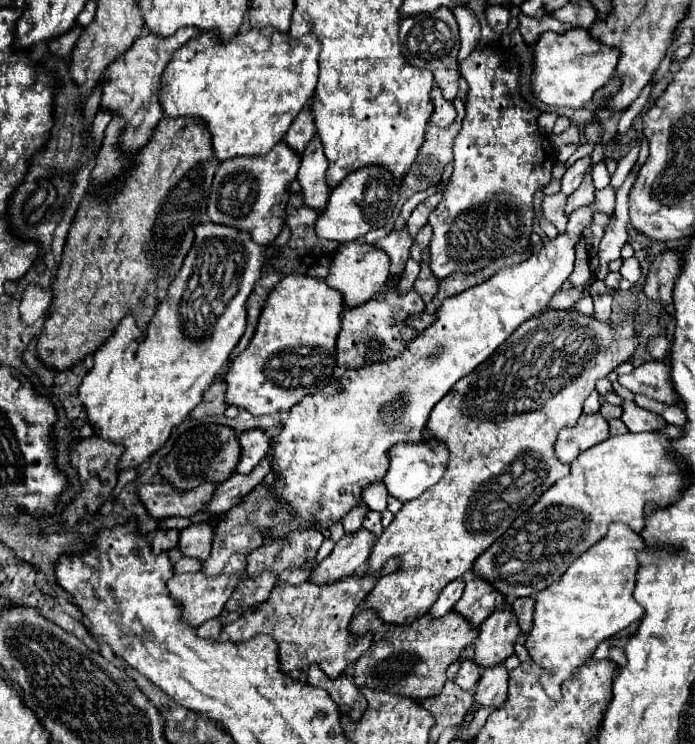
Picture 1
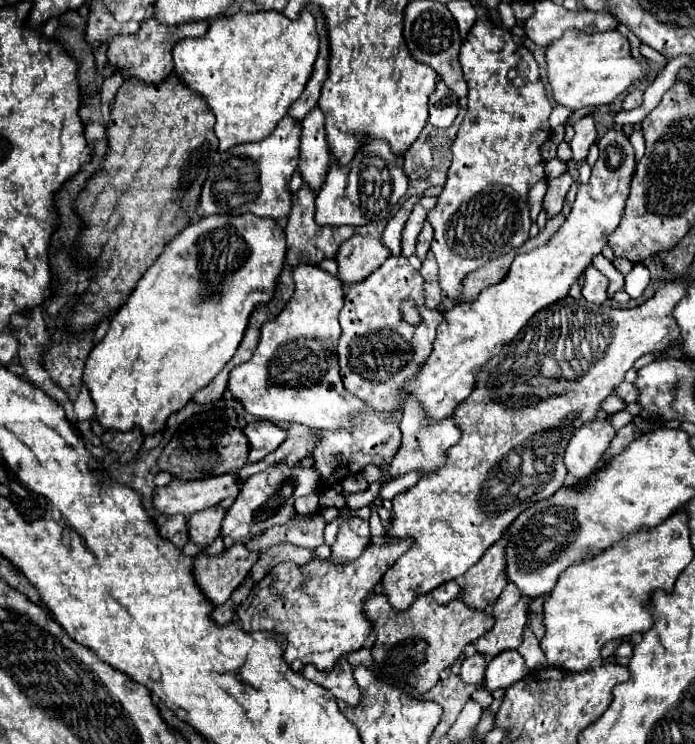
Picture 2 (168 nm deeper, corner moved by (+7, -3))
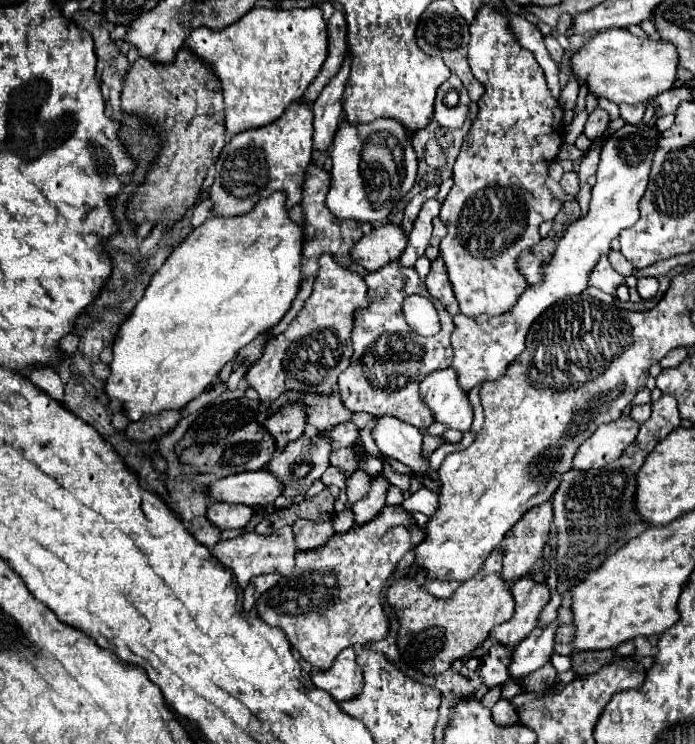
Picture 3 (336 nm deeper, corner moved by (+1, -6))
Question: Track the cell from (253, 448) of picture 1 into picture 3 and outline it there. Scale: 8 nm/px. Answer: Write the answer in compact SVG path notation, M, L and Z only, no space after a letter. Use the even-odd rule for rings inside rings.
M292 402L292 404L284 404L276 414L272 414L264 422L264 428L274 436L276 446L282 450L288 442L304 434L306 418L308 418L306 406L302 402Z

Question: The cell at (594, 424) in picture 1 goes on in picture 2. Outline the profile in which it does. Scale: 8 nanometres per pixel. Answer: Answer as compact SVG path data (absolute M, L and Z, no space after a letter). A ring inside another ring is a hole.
M596 417L578 427L576 433L572 433L564 453L564 465L568 469L568 475L572 479L588 477L596 467L596 461L600 461L600 457L606 453L614 435L616 433L608 419Z

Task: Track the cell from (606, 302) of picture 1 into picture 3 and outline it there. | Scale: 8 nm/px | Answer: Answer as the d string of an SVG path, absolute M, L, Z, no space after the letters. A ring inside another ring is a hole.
M602 256L602 260L598 260L598 264L594 266L594 272L590 272L590 286L614 296L620 284L624 284L624 278L610 266L608 258Z

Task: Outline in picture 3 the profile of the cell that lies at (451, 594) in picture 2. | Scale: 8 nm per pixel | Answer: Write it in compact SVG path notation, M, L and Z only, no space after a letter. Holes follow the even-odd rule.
M426 580L426 584L424 584L424 588L426 588L430 594L440 596L440 598L452 596L458 586L460 586L460 584L454 582L454 580L452 580L452 582L450 582L450 580Z

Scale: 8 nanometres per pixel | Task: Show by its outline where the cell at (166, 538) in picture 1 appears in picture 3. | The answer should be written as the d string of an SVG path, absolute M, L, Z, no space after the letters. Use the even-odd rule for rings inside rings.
M204 516L200 518L194 518L192 524L190 524L190 532L194 534L194 538L208 546L210 550L216 546L216 542L220 540L220 528L214 528L214 524L210 524L210 520L206 520Z

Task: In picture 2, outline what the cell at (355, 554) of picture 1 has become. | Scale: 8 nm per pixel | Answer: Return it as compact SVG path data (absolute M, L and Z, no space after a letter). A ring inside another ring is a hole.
M350 517L340 525L336 543L332 545L332 563L346 565L348 561L356 561L360 553L372 543L372 535L368 529L368 521L360 517Z

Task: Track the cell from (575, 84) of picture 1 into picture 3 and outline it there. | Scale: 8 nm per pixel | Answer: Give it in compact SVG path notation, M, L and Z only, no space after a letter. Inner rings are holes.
M602 30L602 32L596 32L588 44L578 52L574 54L572 58L572 70L578 74L578 80L586 80L588 82L588 90L592 94L596 94L598 98L608 98L610 102L614 104L642 104L642 102L648 102L652 100L654 96L666 92L672 88L674 80L676 80L676 70L678 70L678 52L674 48L672 42L666 42L662 38L650 38L650 36L634 36L630 34L628 30Z

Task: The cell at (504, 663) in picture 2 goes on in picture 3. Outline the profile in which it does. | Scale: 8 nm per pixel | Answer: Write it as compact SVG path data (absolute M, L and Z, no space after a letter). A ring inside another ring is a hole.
M556 620L542 628L534 628L530 636L526 636L526 640L514 648L510 664L510 674L514 678L524 678L550 662L554 654L554 630L558 630Z

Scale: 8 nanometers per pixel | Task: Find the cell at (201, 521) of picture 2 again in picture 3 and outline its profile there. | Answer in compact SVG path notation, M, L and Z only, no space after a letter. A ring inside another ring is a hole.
M212 502L208 506L206 518L216 524L220 530L230 530L230 528L244 528L254 510L252 506L246 504L228 504L228 502Z

